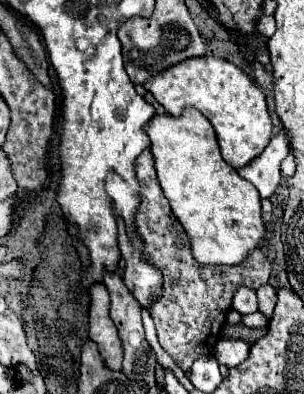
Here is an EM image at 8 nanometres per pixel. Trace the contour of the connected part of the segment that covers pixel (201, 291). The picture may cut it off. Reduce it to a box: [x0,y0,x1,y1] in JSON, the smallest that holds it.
[136,149,272,377]

